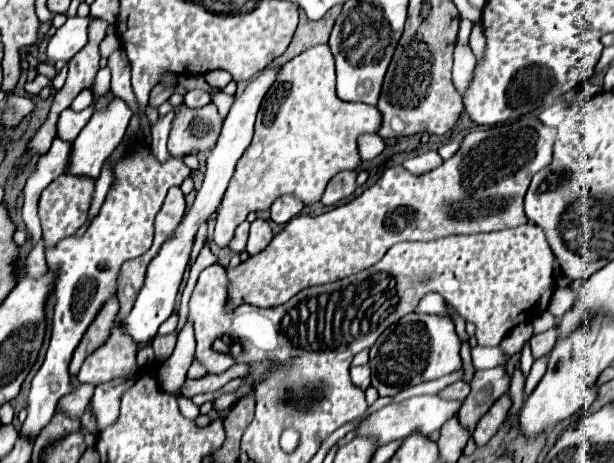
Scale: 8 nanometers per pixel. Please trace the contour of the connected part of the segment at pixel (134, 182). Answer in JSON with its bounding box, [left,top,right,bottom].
[21,140,191,436]

